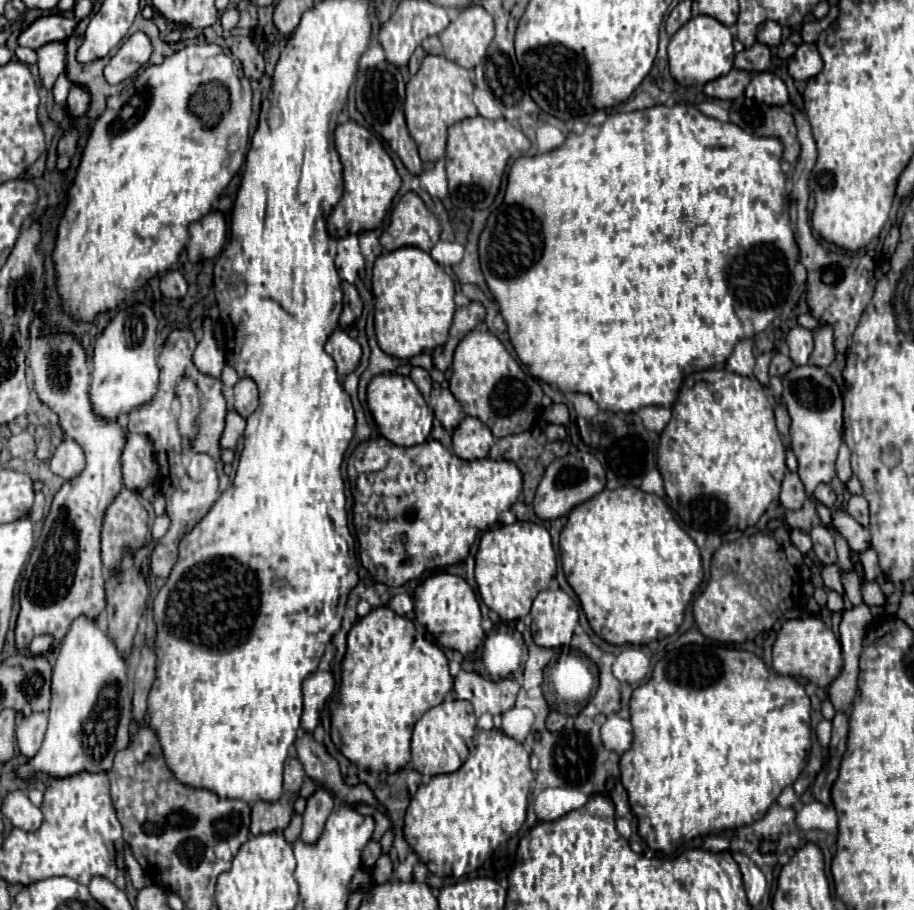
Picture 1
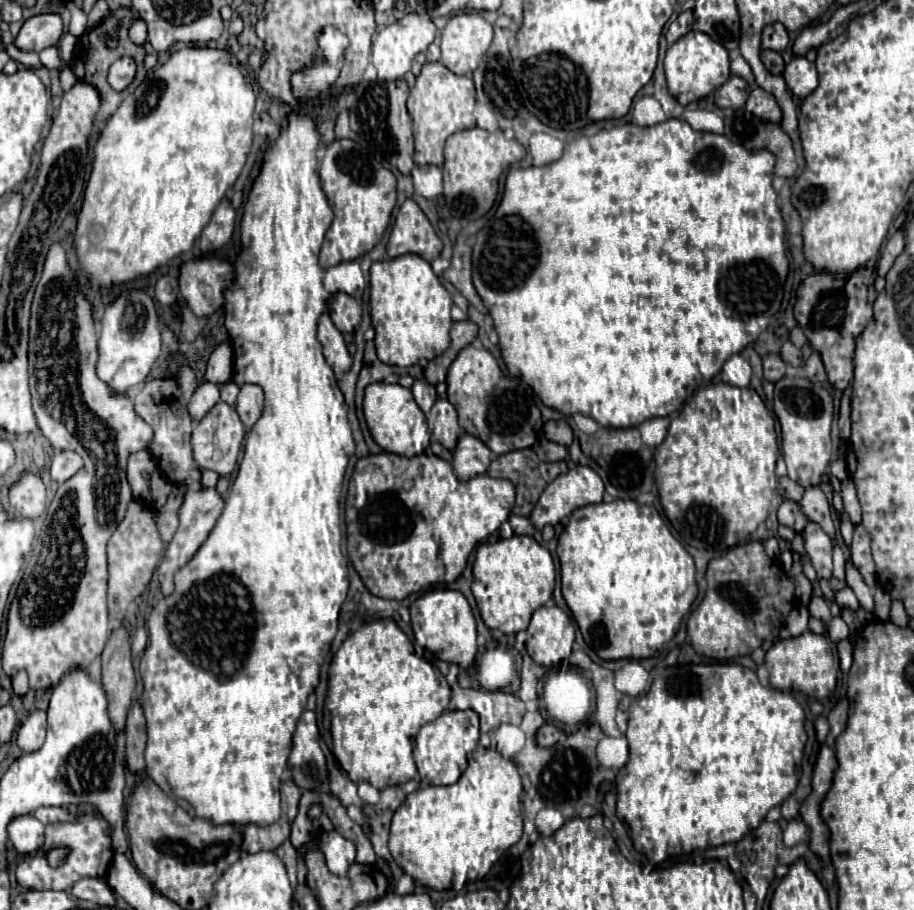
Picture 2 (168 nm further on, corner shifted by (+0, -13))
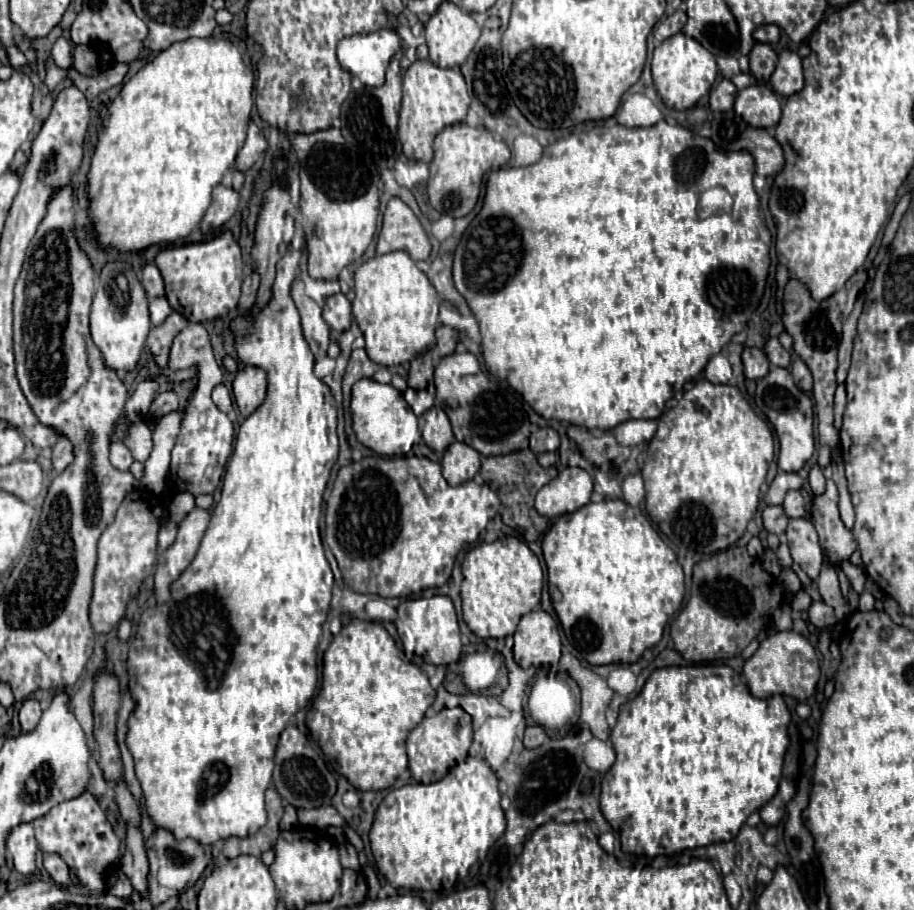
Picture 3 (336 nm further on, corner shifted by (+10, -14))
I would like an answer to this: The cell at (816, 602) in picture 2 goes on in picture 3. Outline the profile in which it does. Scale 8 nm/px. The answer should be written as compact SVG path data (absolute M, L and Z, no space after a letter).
M799 590L795 594L795 600L793 600L793 610L795 612L807 612L809 606L811 606L811 596L805 590Z

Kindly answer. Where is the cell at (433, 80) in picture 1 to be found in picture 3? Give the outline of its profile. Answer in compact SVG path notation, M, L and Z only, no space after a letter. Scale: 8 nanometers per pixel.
M415 60L403 76L403 104L399 112L399 138L403 144L403 154L407 160L431 162L433 158L433 140L435 136L451 124L459 124L467 116L469 94L463 80L463 74L431 64L429 60Z

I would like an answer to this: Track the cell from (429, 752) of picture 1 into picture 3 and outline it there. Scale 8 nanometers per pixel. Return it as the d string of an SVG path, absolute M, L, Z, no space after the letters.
M443 708L433 718L425 718L407 736L408 767L415 782L431 784L441 780L458 760L464 760L468 756L471 740L473 740L471 716L463 708L453 708L453 710Z

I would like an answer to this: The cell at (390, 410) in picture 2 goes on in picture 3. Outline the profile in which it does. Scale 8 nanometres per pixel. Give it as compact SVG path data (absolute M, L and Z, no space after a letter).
M369 378L355 382L351 398L351 414L357 440L381 456L403 456L413 448L413 444L421 440L417 416L407 406L403 394L391 384L379 384Z

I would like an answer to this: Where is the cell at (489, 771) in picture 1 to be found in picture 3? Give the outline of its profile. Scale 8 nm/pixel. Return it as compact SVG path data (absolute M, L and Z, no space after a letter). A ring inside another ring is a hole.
M467 758L457 764L443 780L433 784L407 784L389 792L377 808L377 816L371 828L371 850L379 872L395 888L407 890L433 890L449 894L457 880L477 874L479 864L487 856L489 848L505 834L507 822L501 808L499 778L483 758ZM439 832L447 832L445 840L439 840ZM445 858L445 862L443 862ZM443 880L443 882L441 882Z

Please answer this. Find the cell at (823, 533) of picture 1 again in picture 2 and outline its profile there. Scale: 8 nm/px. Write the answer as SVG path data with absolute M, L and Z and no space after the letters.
M809 521L803 529L803 541L805 541L805 551L817 571L817 577L829 581L831 573L833 573L829 535L817 523Z

